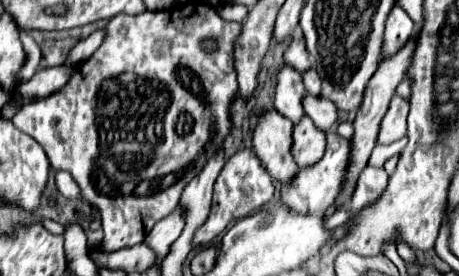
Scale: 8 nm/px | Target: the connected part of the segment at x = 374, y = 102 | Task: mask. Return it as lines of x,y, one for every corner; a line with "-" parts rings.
414,30
414,34
410,36
410,40
406,42
406,46
390,56
388,60
384,60
380,64
380,68
376,70
376,74
372,76
372,80
368,82
366,86
366,92
364,92
364,100
362,100
362,106
358,110
358,116
354,120
354,136
352,136
352,170
348,170
348,182
344,182
344,194
340,194
340,202
336,202
336,206
342,206
348,202
348,198
352,196
352,190
356,186
356,178
360,176
360,170
368,164
368,158
370,158
370,152
372,148
376,146
376,138
378,138
378,130
380,130
380,122
388,110
388,104
396,92
396,86
406,78
408,74
408,68
412,64
412,56
414,56
414,50
416,50
416,40
418,40
418,34
420,30

